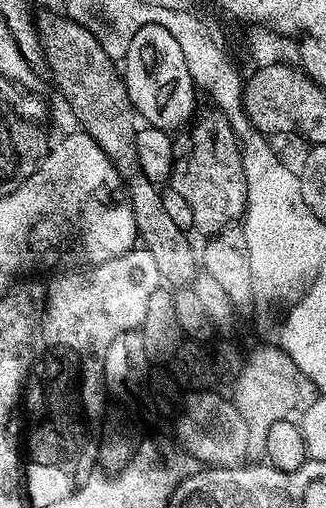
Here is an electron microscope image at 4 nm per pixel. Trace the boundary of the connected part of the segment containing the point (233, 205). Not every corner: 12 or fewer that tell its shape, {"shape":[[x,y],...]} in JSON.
{"shape":[[216,110],[173,141],[171,187],[208,238],[244,217],[239,137]]}

